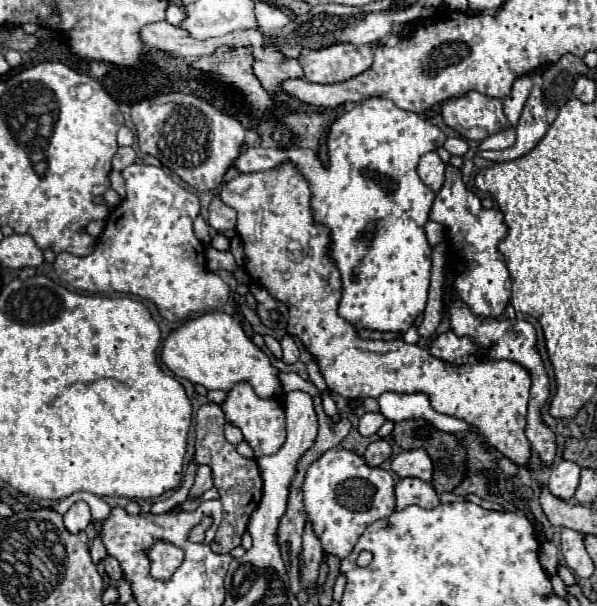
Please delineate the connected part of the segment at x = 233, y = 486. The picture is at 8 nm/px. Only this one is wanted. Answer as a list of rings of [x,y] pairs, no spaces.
[[[205,404],[197,410],[197,442],[195,442],[195,464],[207,464],[213,470],[213,484],[219,490],[219,500],[223,502],[223,522],[209,544],[215,554],[229,554],[241,544],[241,536],[247,530],[249,516],[259,506],[263,496],[263,480],[255,458],[243,458],[233,444],[223,436],[225,416],[219,404]]]

